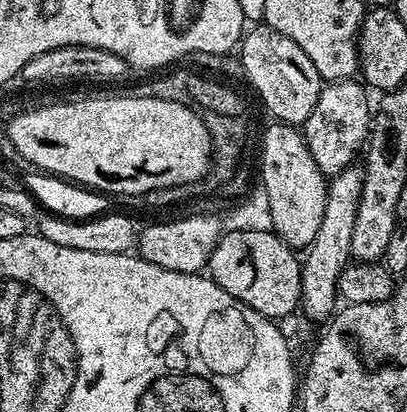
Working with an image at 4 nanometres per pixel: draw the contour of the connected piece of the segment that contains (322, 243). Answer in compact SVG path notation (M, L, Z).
M350 167L335 174L328 182L323 221L319 223L319 231L315 231L315 239L303 253L299 309L306 318L309 316L313 321L328 322L339 305L337 283L342 270L351 261L351 234L355 231L355 211L359 207L361 175L360 168Z

